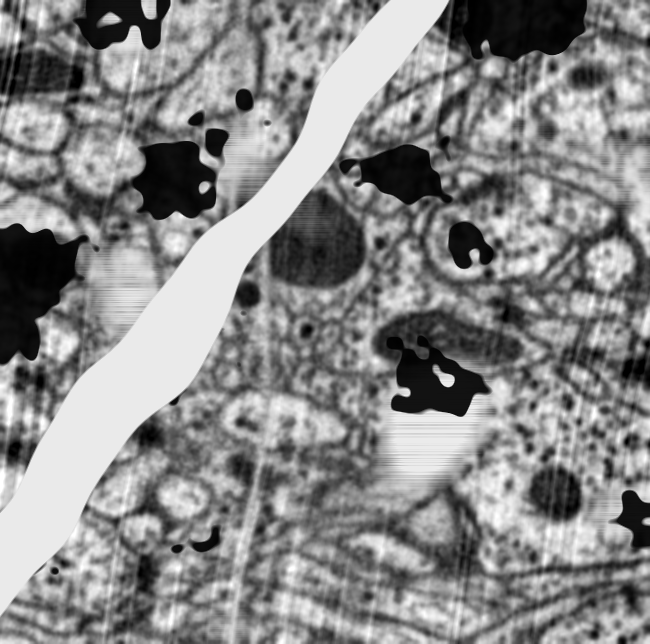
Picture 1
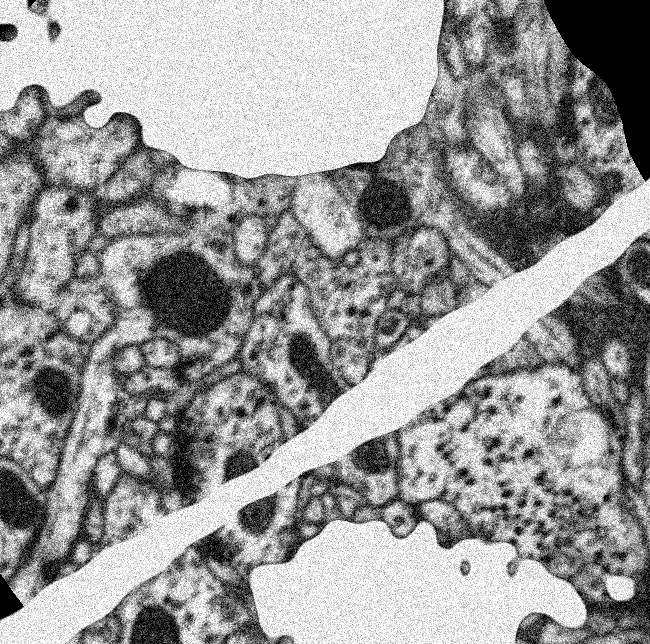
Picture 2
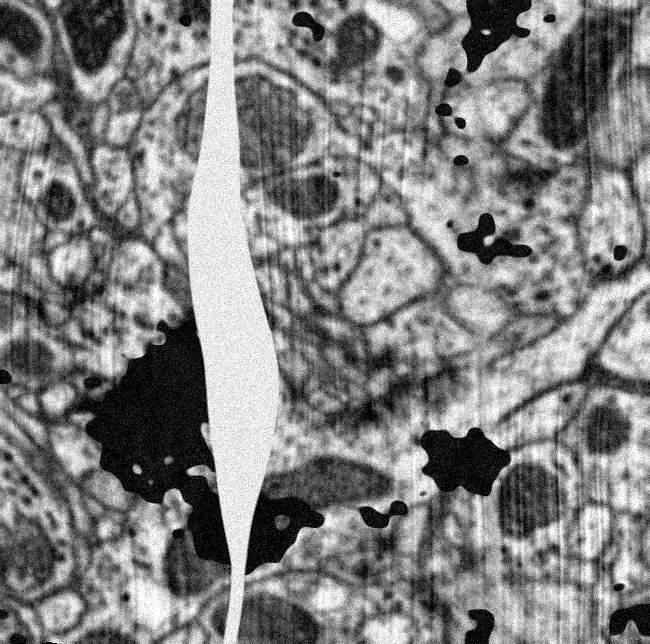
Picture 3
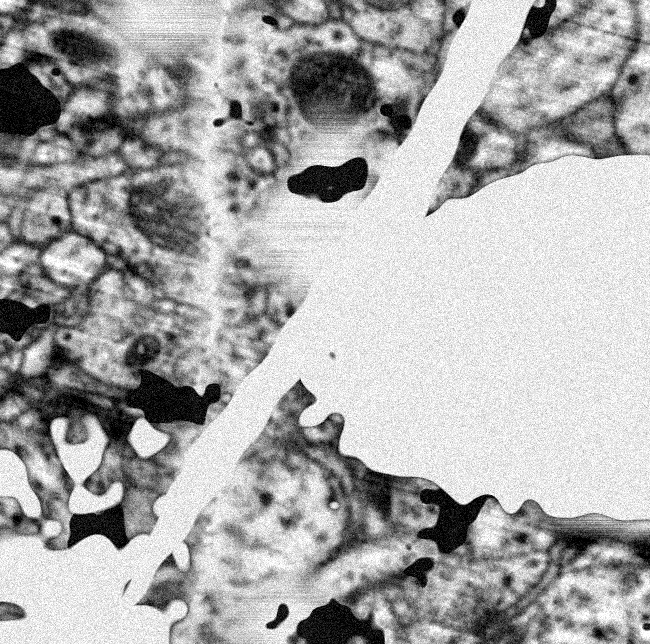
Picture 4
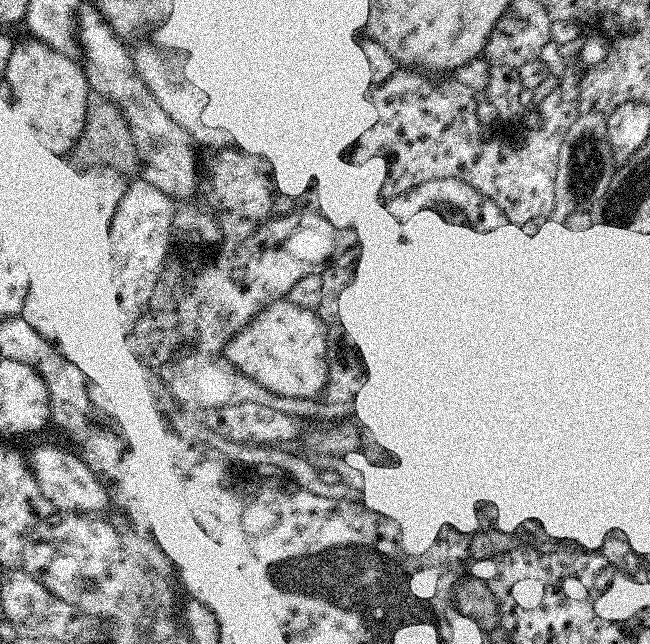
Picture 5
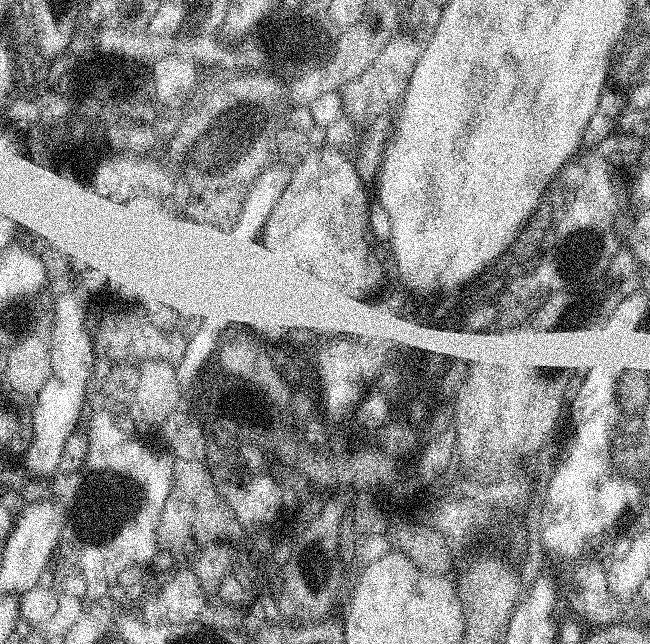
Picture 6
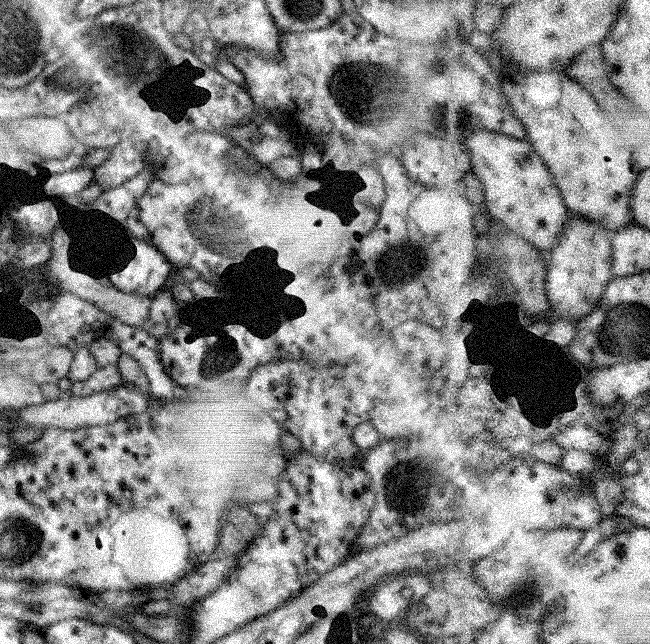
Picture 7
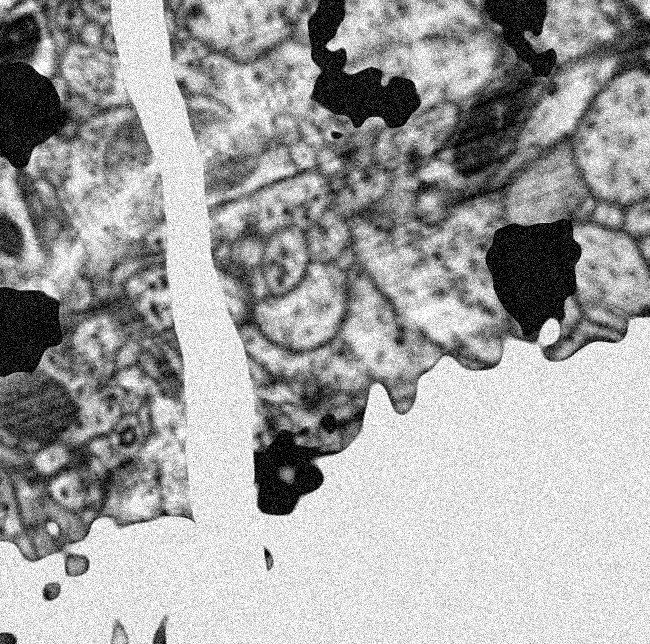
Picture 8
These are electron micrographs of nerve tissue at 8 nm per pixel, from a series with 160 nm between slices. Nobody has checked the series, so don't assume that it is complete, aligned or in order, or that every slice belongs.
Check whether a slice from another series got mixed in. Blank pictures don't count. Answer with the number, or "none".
6

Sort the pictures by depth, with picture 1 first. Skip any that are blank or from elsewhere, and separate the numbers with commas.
1, 2, 7, 4, 5, 3, 8

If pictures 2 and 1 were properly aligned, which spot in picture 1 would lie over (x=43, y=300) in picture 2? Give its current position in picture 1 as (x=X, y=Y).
(x=231, y=89)

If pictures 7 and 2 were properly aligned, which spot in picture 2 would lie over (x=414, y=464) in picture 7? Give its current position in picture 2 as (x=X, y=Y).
(x=354, y=203)

